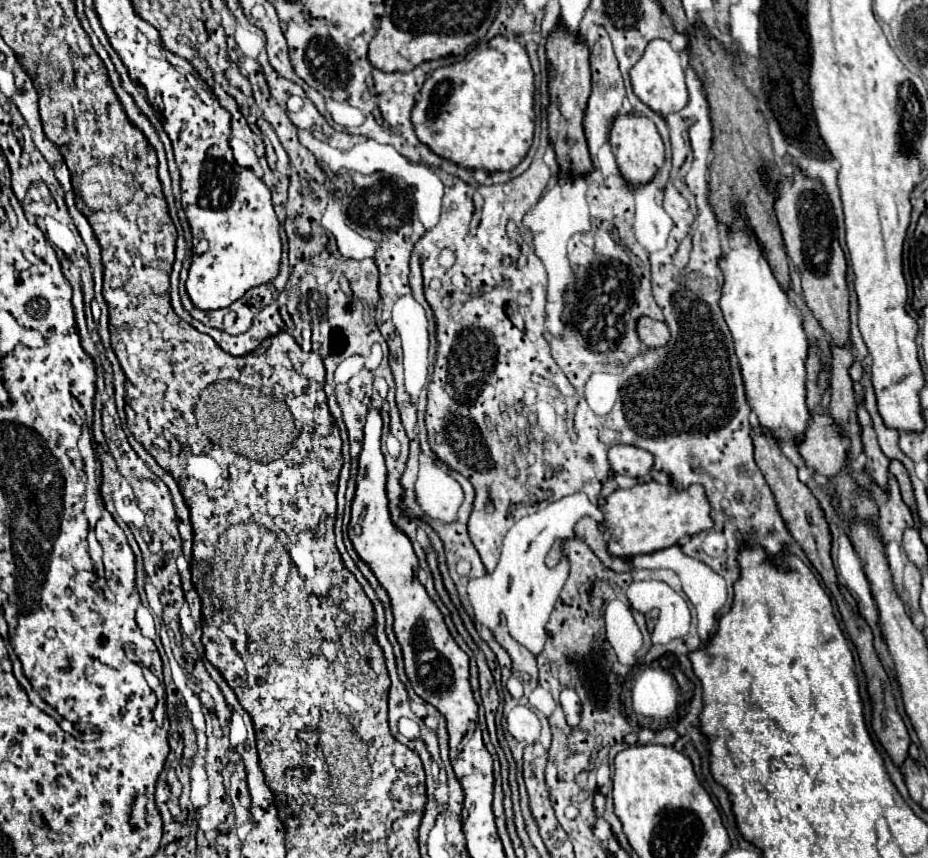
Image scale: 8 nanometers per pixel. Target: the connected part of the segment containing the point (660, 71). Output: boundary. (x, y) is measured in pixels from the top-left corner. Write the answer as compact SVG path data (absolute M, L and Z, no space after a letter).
M655 39L647 45L643 57L631 69L631 85L633 85L635 95L661 117L681 111L689 101L689 93L687 93L687 85L685 85L685 71L681 67L681 57L677 51L671 49L669 41L663 41L663 39Z

